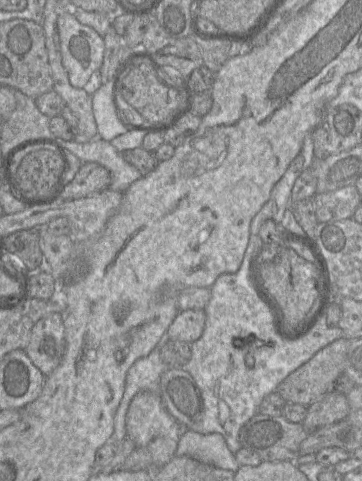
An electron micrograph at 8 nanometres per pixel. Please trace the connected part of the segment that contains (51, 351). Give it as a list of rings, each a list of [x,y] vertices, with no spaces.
[[[52,313],[33,326],[25,353],[33,365],[47,377],[59,366],[65,349],[62,314]]]

